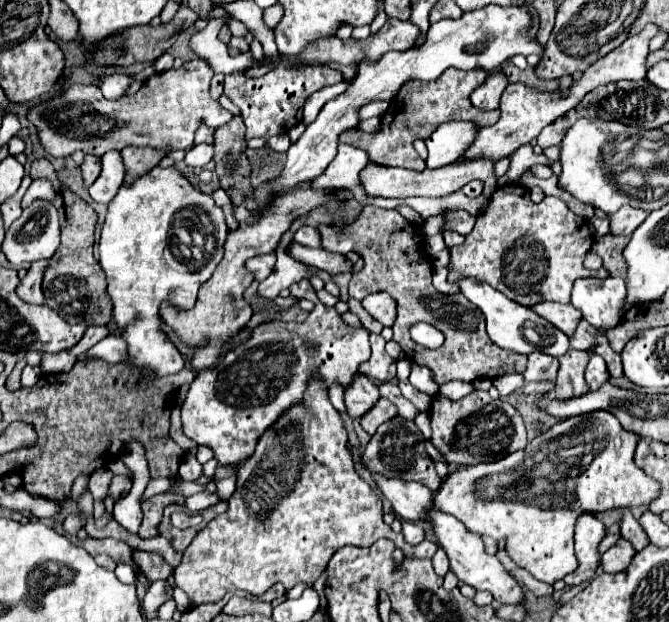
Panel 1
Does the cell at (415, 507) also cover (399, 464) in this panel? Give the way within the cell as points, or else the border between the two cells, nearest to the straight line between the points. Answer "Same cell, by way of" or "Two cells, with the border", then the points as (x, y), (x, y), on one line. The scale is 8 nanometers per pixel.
Two cells, with the border (370, 471), (378, 472), (389, 478), (415, 481), (427, 486), (433, 492)

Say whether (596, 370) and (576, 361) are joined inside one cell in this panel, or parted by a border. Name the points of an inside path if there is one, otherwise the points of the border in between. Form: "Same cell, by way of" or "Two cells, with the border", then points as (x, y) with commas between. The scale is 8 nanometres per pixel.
Two cells, with the border (590, 355), (590, 360), (585, 370), (585, 380), (589, 385), (590, 391)

